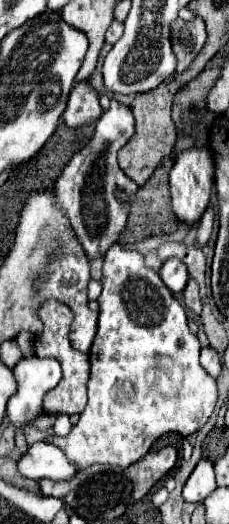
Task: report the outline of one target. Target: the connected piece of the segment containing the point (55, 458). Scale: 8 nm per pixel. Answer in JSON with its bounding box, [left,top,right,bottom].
[18,441,76,479]

